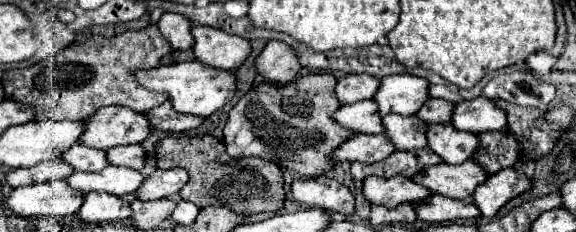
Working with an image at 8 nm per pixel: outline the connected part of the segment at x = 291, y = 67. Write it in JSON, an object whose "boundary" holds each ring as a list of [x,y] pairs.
{"boundary":[[[271,40],[255,58],[255,70],[265,82],[285,84],[299,74],[301,66],[297,62],[297,54],[287,44]]]}

